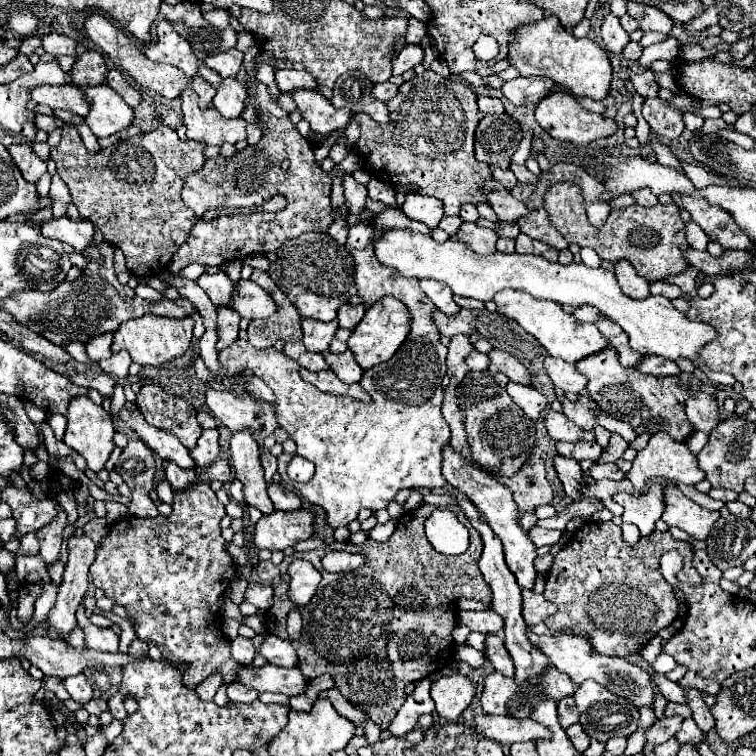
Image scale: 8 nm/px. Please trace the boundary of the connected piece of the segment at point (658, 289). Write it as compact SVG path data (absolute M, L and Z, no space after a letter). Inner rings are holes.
M658 281L658 283L650 283L650 293L652 295L664 295L668 299L678 299L682 297L682 291L678 285L672 285L668 281Z

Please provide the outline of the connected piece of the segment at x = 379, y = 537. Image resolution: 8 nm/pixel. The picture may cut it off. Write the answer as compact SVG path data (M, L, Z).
M388 521L388 523L384 523L384 525L376 525L376 529L370 533L370 537L374 539L374 541L378 541L380 543L384 541L388 541L390 539L390 535L394 533L394 521Z

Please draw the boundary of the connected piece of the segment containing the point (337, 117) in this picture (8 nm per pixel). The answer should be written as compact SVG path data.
M294 91L292 99L296 101L296 107L300 109L302 117L310 123L312 131L320 135L328 135L330 131L346 127L352 117L350 111L332 107L332 103L318 91Z

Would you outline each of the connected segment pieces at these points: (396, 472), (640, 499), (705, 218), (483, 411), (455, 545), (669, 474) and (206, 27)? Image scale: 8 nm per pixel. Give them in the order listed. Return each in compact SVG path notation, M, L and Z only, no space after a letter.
M368 245L368 247L362 249L362 251L356 251L356 249L348 249L348 251L352 251L354 263L356 263L356 277L354 277L354 279L356 279L358 295L364 299L364 305L366 305L366 307L370 307L372 301L376 301L376 297L392 295L392 297L400 299L400 301L412 311L412 331L410 331L408 339L404 341L404 345L396 351L396 355L394 355L392 359L388 359L386 363L380 363L380 365L376 365L376 367L364 371L364 375L362 375L362 387L364 387L364 389L368 391L368 395L372 397L371 403L364 403L352 399L351 397L336 397L336 395L324 395L324 393L320 393L320 389L312 387L312 383L306 383L304 379L300 379L300 375L298 375L298 367L300 367L300 365L298 365L294 359L288 359L288 355L284 355L282 351L276 351L274 347L268 347L268 349L256 349L256 347L252 347L250 341L236 339L236 343L232 343L232 347L226 347L224 351L220 351L220 363L222 363L222 367L224 367L226 373L238 373L240 369L248 367L248 369L254 371L254 375L258 375L258 377L260 377L264 383L268 383L270 389L274 391L274 395L276 395L274 409L276 409L276 413L278 413L278 423L280 423L280 427L284 427L286 433L290 435L290 439L294 439L294 443L296 443L296 455L300 455L300 457L304 457L304 459L308 459L308 461L312 461L312 463L316 465L316 473L314 473L314 477L312 477L310 481L306 481L306 483L298 483L298 481L292 481L292 479L286 475L286 465L288 465L288 461L290 461L290 455L280 455L280 457L278 457L278 473L280 473L280 477L282 477L282 483L284 483L284 487L294 489L294 491L296 491L296 493L308 503L308 505L324 509L324 513L326 513L326 523L328 523L332 529L336 529L336 527L348 527L348 525L358 517L358 511L360 511L360 509L370 509L370 511L386 509L386 505L396 497L396 493L398 493L400 489L414 489L414 487L442 489L442 487L448 483L448 481L444 479L444 475L442 475L442 469L440 469L440 467L442 467L442 465L440 465L440 463L442 463L442 447L440 447L440 445L444 445L444 443L450 441L450 429L448 429L446 419L442 417L442 403L444 403L442 379L444 379L444 375L446 375L446 363L444 363L444 361L446 361L446 347L440 343L440 333L438 333L438 329L436 329L436 325L434 325L434 321L432 321L432 311L434 311L436 307L434 307L434 303L432 303L432 301L420 291L416 279L402 277L398 271L392 271L390 267L384 267L382 263L378 263L372 245Z
M656 485L656 497L652 493L646 495L630 495L630 493L616 493L612 499L624 507L622 521L638 525L642 537L654 531L654 523L662 517L664 489Z
M672 195L674 203L682 209L686 209L692 219L702 227L702 231L710 237L710 241L720 243L724 249L744 249L750 251L754 243L736 227L736 221L726 211L720 211L720 207L712 207L708 199L690 197L690 195Z
M478 371L468 373L456 387L456 397L460 399L460 407L464 407L464 429L474 461L496 477L508 477L516 475L516 471L520 471L520 467L528 459L532 459L532 455L538 455L546 463L552 485L558 485L558 477L552 469L552 457L556 455L556 447L554 441L548 439L544 421L528 419L508 395L506 383L508 377L502 373L492 375L490 371Z
M435 509L425 521L424 529L438 553L460 555L468 549L468 529L448 509Z
M658 431L650 437L648 445L638 451L636 459L632 461L632 469L626 473L626 477L632 481L636 491L642 491L642 487L646 485L646 481L650 477L666 477L666 479L674 479L678 483L686 483L686 485L696 485L698 481L702 481L706 475L704 471L698 467L696 457L688 451L686 443L678 443L674 441L666 431Z
M182 1L178 5L162 3L160 11L168 21L172 21L176 31L184 39L188 39L192 47L196 47L200 51L216 55L216 53L224 53L224 51L236 47L238 33L232 27L222 31L222 29L216 29L214 25L210 25L202 17L198 3L192 3L192 1Z

